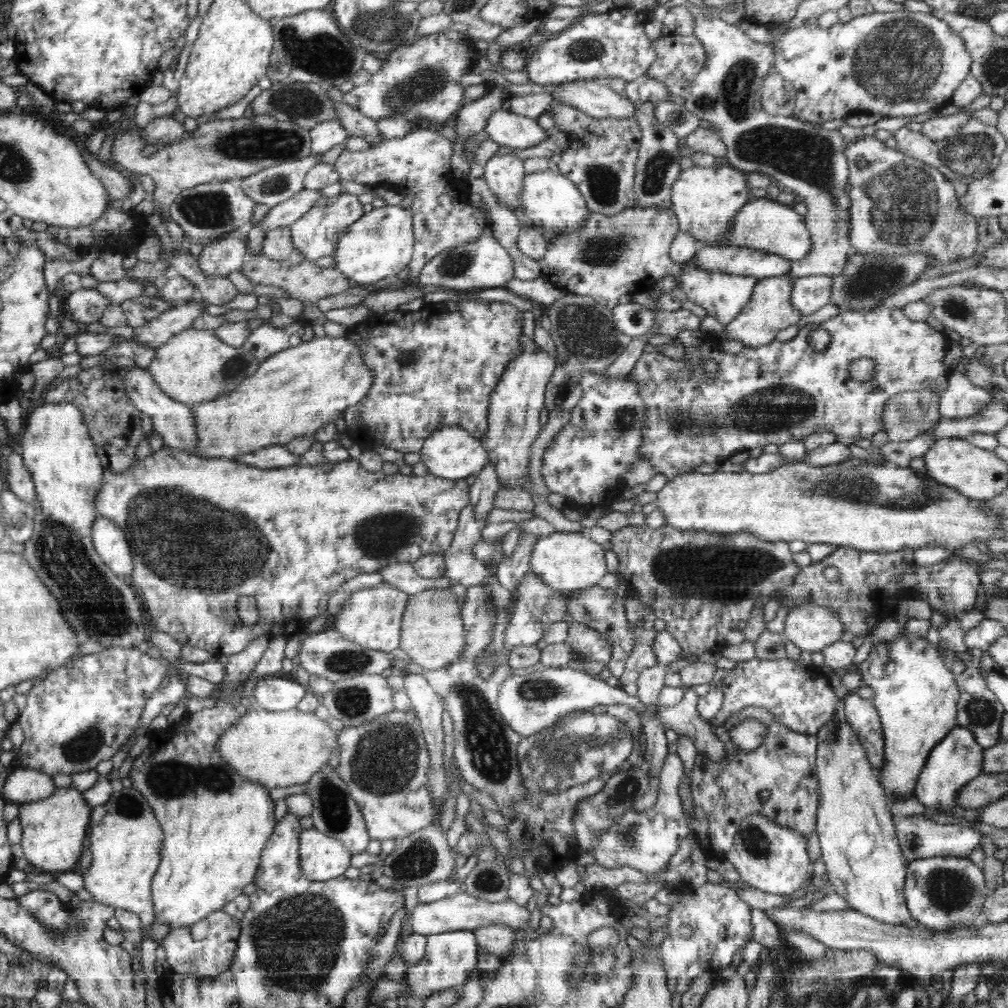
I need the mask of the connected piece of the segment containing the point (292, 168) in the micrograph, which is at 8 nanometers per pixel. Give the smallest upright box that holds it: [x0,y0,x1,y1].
[240,153,322,208]

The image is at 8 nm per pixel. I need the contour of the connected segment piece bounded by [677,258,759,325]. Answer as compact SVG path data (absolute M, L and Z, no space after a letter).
M693 258L682 263L682 274L677 279L677 284L686 293L687 300L702 306L708 315L714 316L723 325L732 322L732 319L735 319L742 312L751 299L754 287L758 282L759 279L755 276L698 270L693 263Z

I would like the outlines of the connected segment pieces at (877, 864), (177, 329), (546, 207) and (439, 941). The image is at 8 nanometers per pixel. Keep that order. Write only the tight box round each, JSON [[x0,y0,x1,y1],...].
[[815,699,912,926],[133,301,204,349],[519,170,588,236],[403,930,480,1001]]

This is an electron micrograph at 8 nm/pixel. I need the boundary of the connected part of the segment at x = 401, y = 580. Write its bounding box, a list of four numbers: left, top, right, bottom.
[379,563,452,595]

